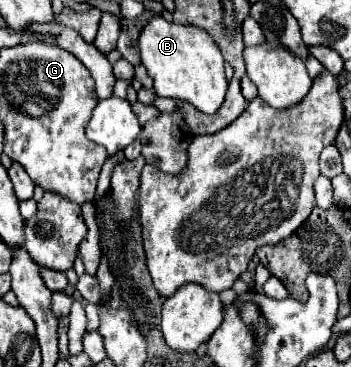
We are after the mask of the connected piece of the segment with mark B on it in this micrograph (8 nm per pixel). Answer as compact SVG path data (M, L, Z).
M154 16L138 38L142 64L146 66L156 96L184 100L204 114L214 114L226 96L228 80L224 76L224 58L212 38L200 28L188 28L182 24L166 22L162 16Z

